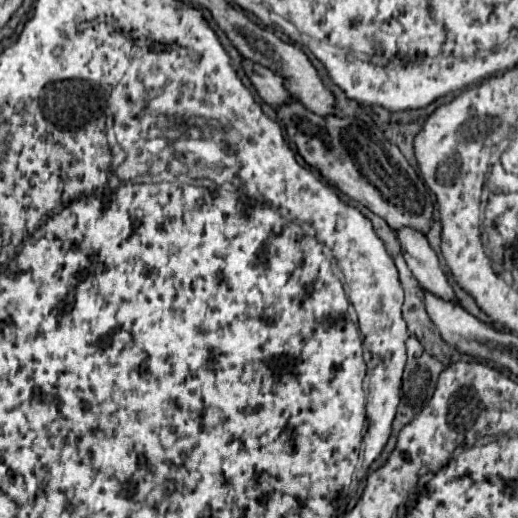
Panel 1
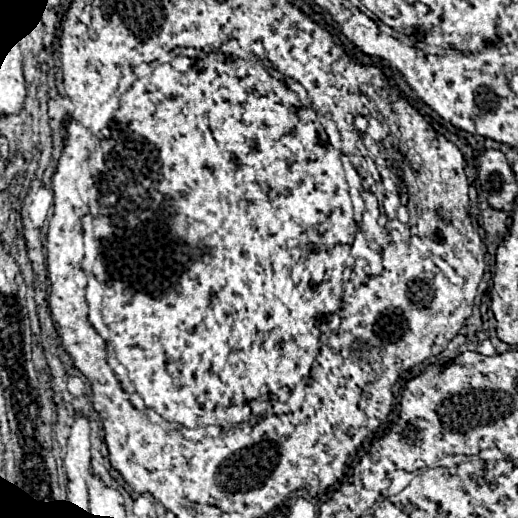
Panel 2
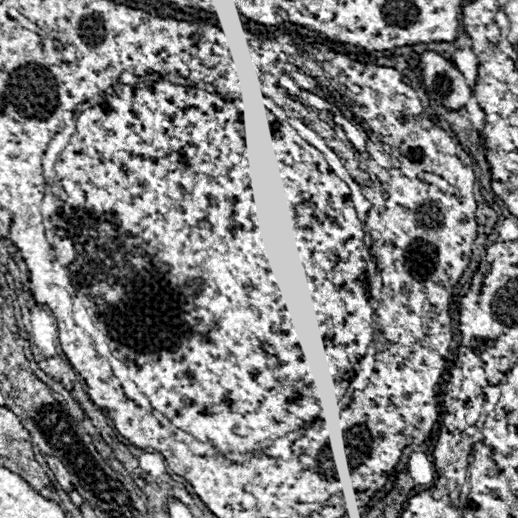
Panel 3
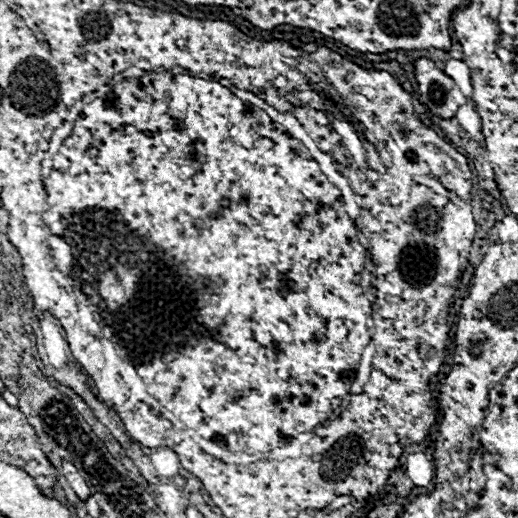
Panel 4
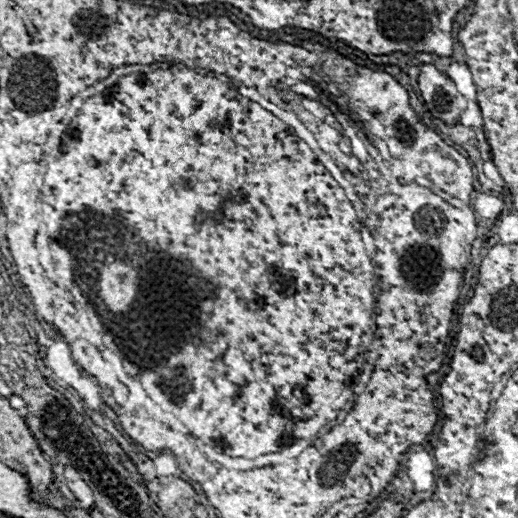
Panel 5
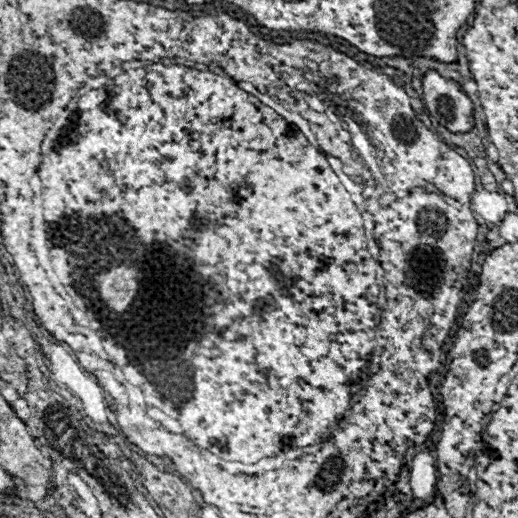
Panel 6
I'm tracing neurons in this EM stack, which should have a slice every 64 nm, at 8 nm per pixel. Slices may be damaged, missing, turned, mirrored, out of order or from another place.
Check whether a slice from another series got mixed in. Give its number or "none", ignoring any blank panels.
1

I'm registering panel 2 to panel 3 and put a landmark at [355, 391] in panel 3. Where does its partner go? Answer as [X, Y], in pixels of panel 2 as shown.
[275, 419]

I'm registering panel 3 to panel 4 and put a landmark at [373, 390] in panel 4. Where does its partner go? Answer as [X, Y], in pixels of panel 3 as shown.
[378, 388]

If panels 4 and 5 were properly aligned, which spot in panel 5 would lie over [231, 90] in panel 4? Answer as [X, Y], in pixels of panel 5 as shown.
[231, 90]

